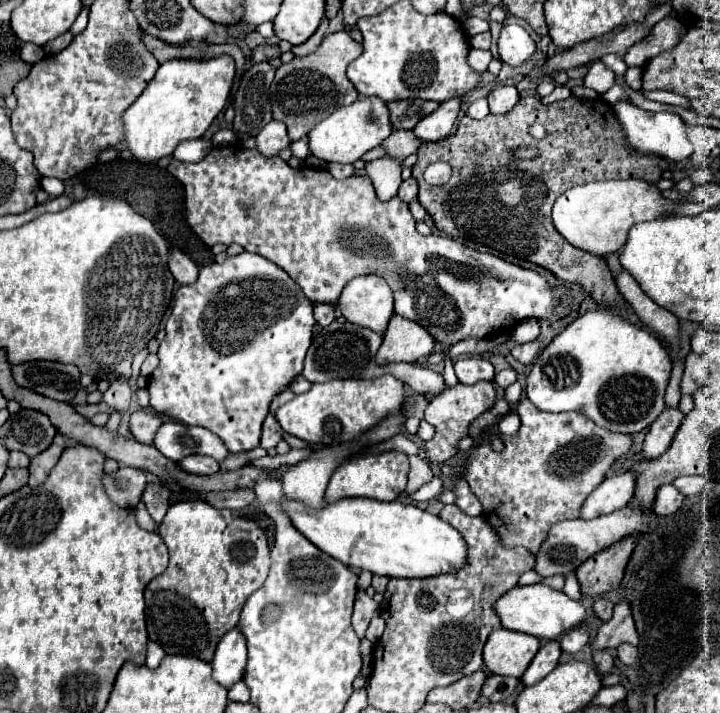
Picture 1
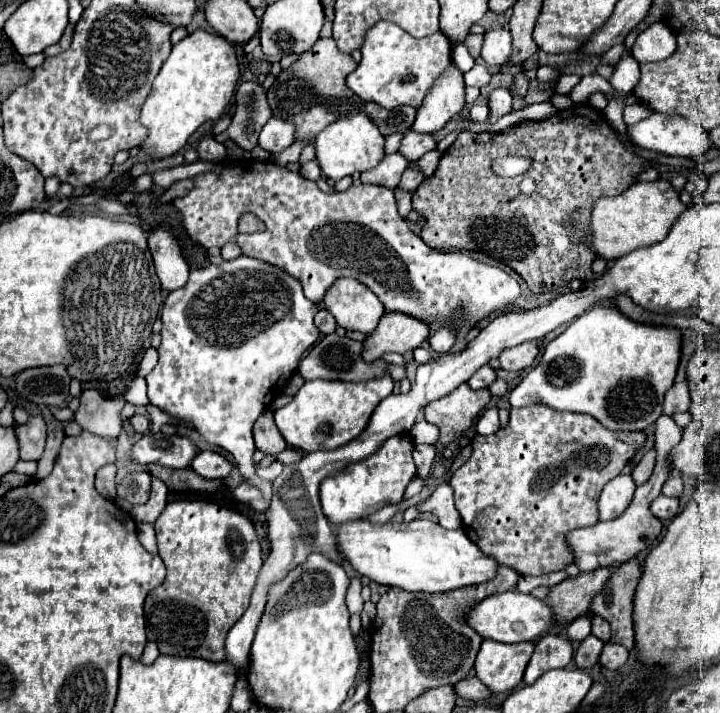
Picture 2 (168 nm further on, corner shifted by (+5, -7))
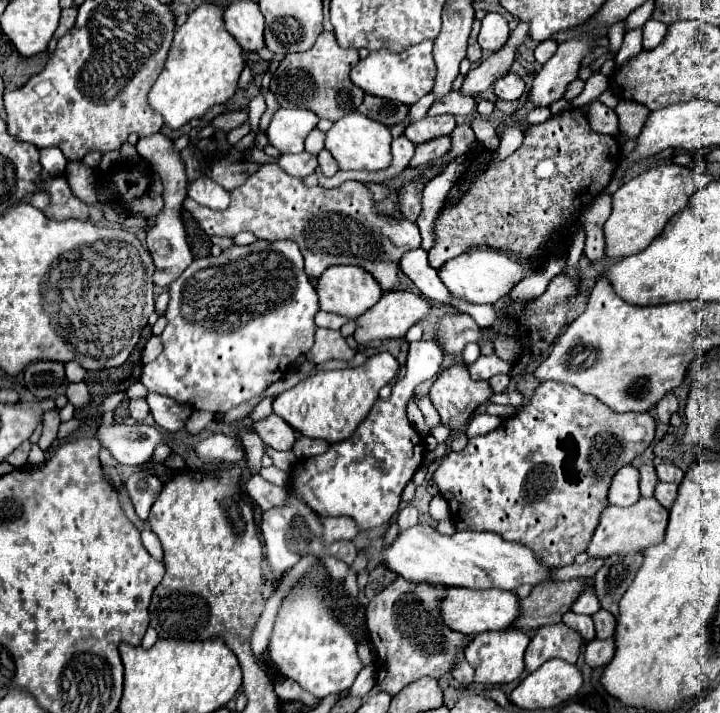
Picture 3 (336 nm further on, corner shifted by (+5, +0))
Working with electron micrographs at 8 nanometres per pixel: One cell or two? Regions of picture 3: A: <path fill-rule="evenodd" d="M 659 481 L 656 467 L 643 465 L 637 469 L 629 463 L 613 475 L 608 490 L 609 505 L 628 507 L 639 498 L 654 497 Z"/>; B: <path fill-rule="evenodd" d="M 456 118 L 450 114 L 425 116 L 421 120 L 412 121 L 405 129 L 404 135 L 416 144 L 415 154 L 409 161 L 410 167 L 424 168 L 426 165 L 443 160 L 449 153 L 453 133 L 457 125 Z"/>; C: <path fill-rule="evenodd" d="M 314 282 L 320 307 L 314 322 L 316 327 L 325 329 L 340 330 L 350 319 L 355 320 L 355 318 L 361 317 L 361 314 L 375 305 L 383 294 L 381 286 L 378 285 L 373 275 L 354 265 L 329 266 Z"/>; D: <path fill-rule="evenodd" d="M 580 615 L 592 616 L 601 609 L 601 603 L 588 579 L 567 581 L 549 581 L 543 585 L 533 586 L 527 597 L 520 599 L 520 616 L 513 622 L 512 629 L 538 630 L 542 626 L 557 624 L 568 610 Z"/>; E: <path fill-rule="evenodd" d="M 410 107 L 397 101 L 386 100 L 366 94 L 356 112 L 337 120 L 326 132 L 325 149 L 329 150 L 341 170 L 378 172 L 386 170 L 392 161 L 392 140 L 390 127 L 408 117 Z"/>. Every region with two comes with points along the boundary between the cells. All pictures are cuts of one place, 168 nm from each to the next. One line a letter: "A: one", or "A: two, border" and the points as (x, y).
A: two, border (638, 469), (639, 483), (641, 497)
B: two, border (449, 135), (442, 134), (416, 145)
C: two, border (320, 310), (339, 313), (350, 318)
D: two, border (588, 582), (582, 587), (570, 608)
E: two, border (357, 111), (373, 119), (389, 127)

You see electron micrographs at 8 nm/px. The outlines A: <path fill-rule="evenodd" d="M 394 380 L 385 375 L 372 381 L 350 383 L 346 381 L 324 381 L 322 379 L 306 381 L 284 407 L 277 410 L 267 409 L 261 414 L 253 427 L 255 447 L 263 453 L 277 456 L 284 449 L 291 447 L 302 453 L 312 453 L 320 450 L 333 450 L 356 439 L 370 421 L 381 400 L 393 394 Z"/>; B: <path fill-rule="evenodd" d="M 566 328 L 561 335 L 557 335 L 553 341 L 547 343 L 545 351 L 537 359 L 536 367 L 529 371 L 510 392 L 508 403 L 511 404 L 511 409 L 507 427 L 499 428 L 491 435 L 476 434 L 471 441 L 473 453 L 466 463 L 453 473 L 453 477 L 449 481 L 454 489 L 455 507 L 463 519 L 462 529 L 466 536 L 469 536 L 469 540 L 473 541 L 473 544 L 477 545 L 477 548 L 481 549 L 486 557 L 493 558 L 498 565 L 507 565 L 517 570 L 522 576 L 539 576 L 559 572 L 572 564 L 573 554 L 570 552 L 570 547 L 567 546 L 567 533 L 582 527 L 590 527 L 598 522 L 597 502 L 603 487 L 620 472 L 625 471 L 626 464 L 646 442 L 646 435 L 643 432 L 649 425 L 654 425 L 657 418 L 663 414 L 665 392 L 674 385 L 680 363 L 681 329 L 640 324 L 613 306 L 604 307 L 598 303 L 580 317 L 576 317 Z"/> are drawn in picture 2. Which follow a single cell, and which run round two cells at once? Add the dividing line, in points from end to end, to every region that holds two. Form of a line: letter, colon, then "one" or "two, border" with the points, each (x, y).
A: two, border (273, 411), (276, 429), (288, 446)
B: two, border (511, 408), (542, 404), (556, 410), (583, 412), (611, 430), (642, 432)

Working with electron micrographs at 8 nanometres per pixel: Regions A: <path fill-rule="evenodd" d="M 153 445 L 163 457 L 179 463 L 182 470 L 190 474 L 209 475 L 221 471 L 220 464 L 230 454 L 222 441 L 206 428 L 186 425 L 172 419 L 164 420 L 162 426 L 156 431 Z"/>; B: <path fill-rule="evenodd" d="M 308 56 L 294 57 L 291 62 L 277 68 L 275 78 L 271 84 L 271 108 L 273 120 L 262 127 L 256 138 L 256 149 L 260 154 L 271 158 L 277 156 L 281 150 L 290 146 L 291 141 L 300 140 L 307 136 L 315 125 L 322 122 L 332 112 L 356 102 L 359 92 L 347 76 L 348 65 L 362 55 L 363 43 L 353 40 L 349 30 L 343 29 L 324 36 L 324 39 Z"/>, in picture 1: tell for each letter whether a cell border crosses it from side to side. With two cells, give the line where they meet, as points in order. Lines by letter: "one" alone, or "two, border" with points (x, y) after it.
A: two, border (178, 462), (191, 454), (209, 455), (221, 462)
B: two, border (273, 120), (278, 119), (285, 126), (290, 141)

